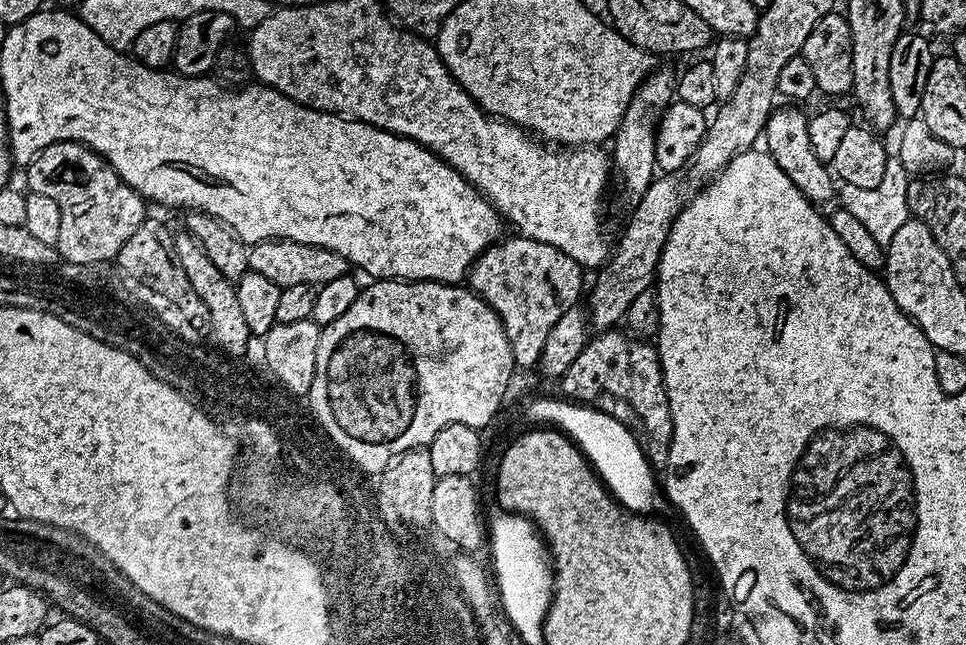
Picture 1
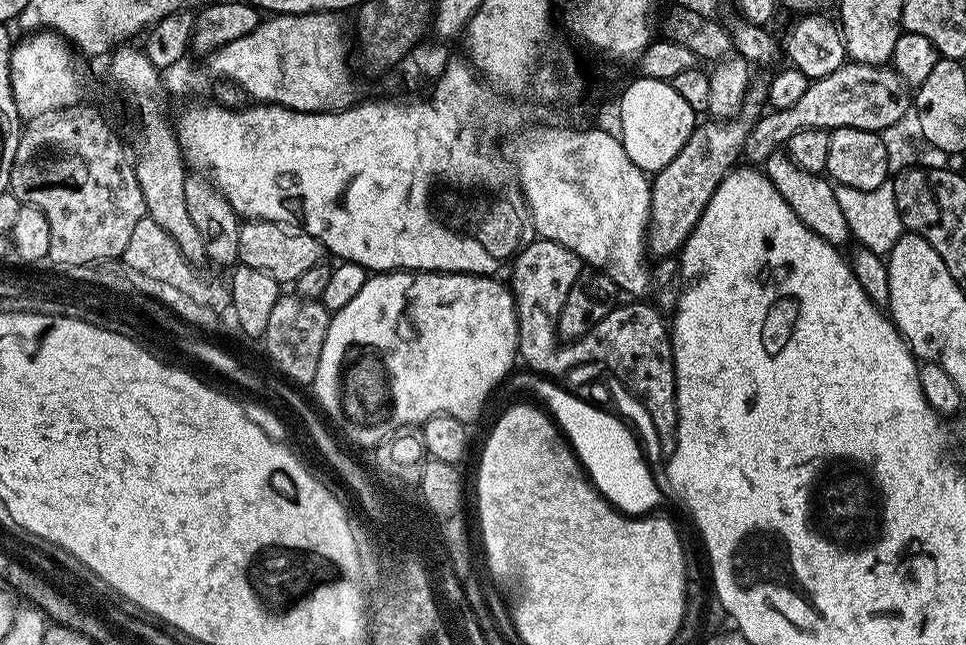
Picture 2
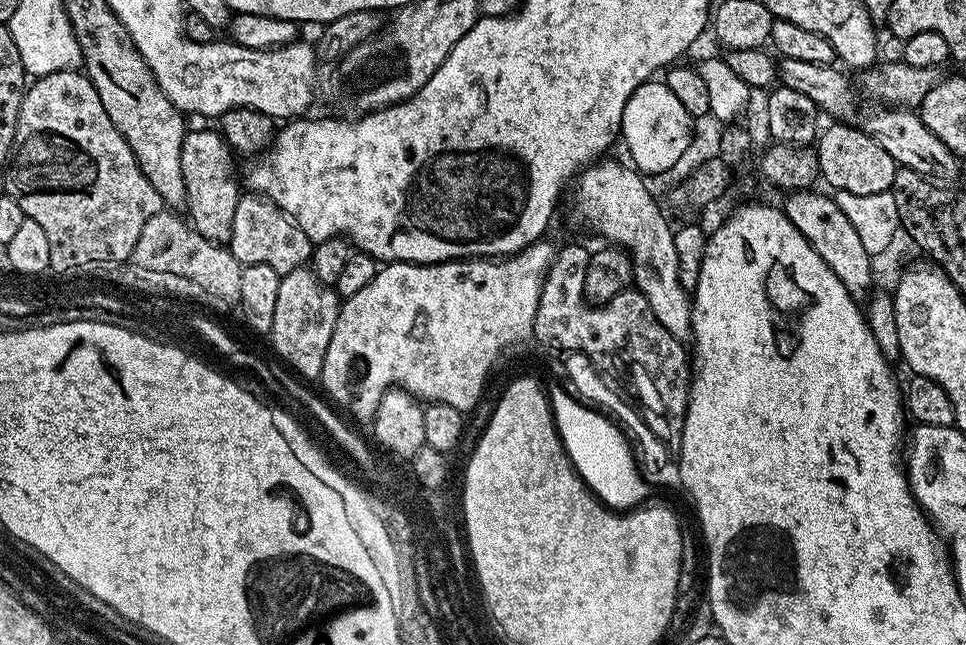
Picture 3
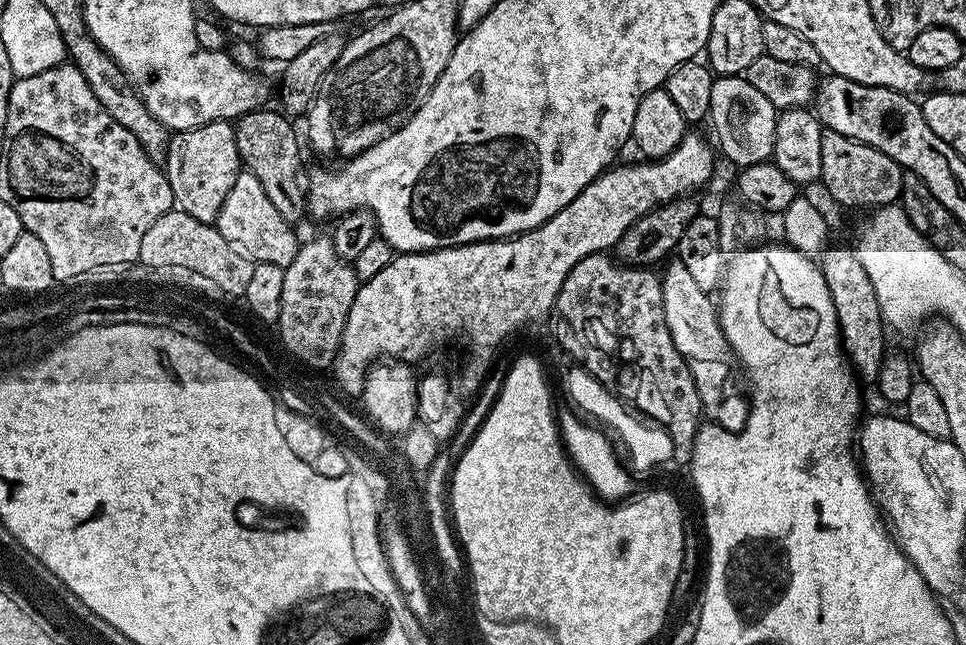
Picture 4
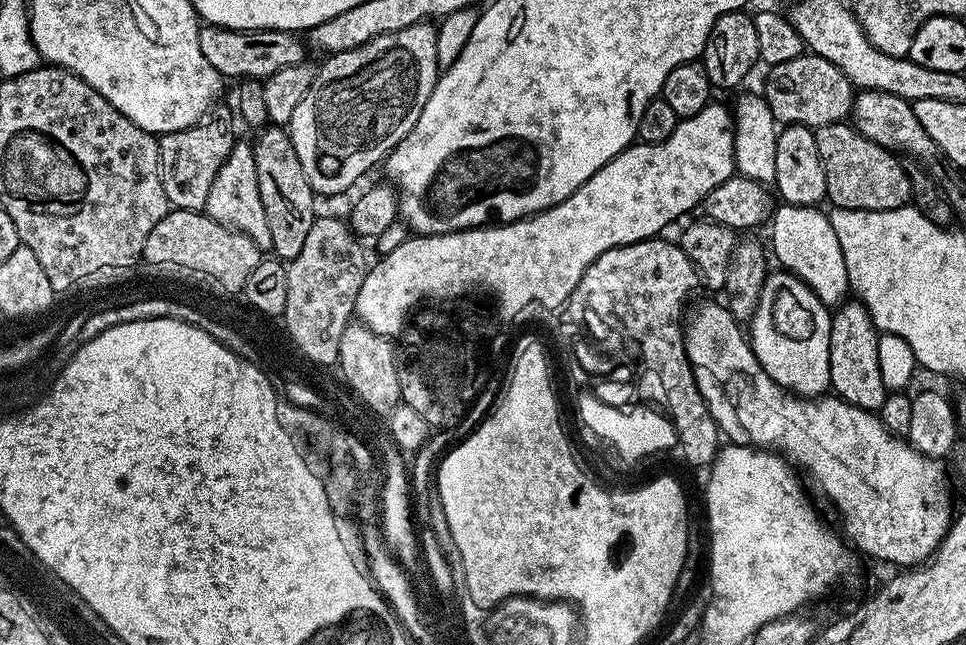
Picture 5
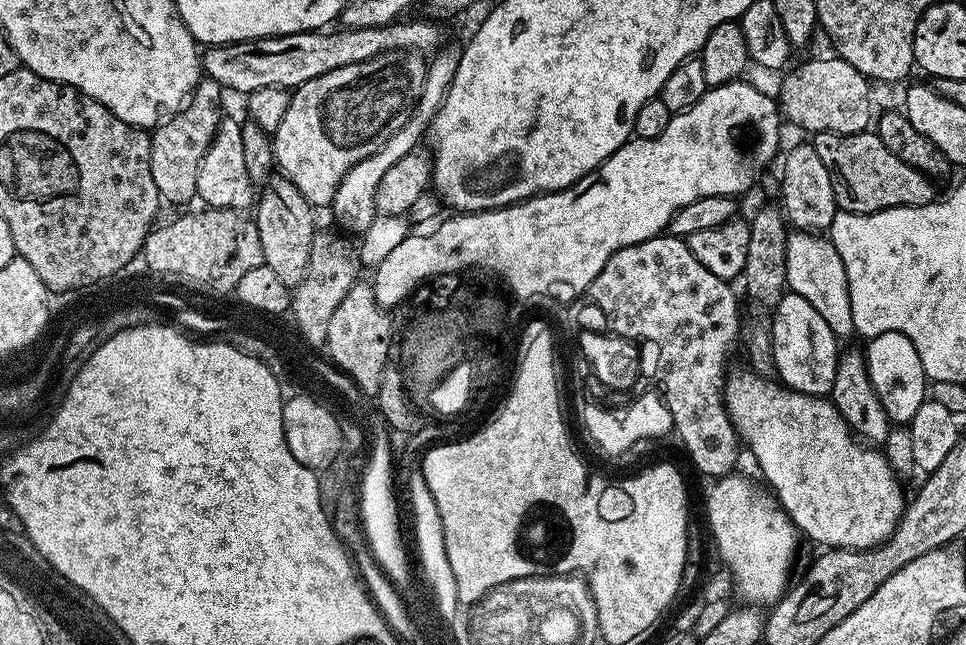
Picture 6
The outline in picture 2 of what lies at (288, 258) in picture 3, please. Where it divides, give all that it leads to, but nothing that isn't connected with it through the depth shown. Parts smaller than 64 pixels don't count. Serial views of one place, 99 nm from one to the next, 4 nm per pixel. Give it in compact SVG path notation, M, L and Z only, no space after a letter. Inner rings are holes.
M249 220L241 223L238 234L239 263L254 266L262 274L270 274L282 286L291 285L310 266L318 266L325 259L324 243L310 235L298 224L279 224L269 220Z

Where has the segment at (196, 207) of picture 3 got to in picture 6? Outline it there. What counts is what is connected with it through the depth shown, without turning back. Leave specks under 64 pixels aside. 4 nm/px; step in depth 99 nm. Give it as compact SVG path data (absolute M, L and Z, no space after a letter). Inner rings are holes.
M209 78L201 79L184 107L155 129L152 173L154 182L160 188L161 197L184 196L195 189L201 160L211 146L216 126L222 119L222 113L216 109L220 94L222 87L218 82Z

